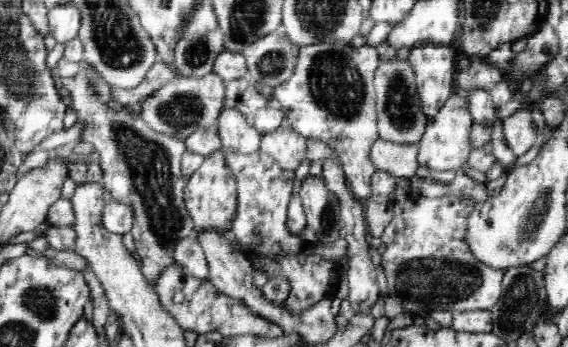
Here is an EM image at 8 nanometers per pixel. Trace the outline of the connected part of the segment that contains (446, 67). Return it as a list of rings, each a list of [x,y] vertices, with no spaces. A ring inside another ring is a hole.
[[[419,42],[410,48],[408,61],[414,70],[415,85],[417,94],[421,99],[421,111],[431,120],[440,108],[443,108],[445,101],[452,95],[451,85],[455,82],[455,51],[445,45],[435,43]]]

